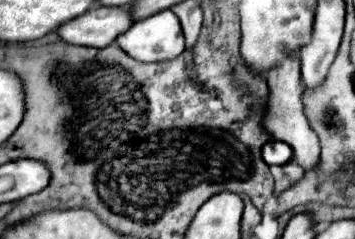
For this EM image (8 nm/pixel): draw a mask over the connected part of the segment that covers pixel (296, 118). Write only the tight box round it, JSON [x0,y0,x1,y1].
[261,58,319,170]

